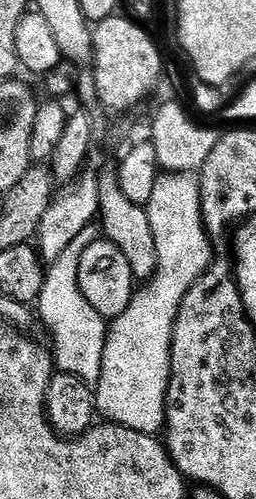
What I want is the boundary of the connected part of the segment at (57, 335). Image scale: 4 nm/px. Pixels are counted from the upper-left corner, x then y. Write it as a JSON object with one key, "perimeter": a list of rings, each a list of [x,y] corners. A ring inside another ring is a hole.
{"perimeter":[[[75,262],[52,263],[46,271],[43,292],[37,301],[39,320],[53,336],[54,363],[63,374],[75,375],[90,386],[102,376],[103,352],[108,336],[108,321],[96,312],[78,286],[78,266]]]}

